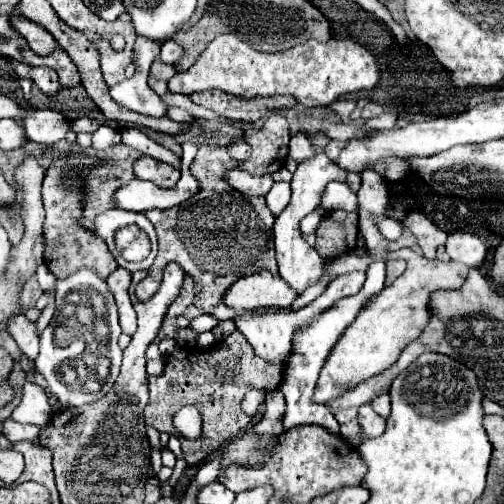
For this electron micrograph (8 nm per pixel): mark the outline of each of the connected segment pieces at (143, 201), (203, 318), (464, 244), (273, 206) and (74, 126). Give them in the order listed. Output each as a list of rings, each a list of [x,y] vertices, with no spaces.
[[[182,163],[182,179],[174,189],[152,187],[152,181],[132,179],[130,183],[116,189],[112,203],[124,211],[148,211],[148,209],[170,209],[184,203],[188,197],[198,193],[198,181],[192,177],[186,163]]]
[[[200,315],[200,317],[190,321],[190,329],[198,331],[198,333],[200,331],[210,331],[216,323],[218,323],[218,319],[212,319],[212,315]]]
[[[452,233],[446,241],[446,253],[452,261],[464,263],[468,267],[480,267],[486,259],[486,245],[478,235]]]
[[[286,181],[274,183],[272,189],[266,193],[266,205],[272,211],[272,215],[278,215],[280,211],[284,211],[288,201],[290,201],[290,183]]]
[[[80,117],[80,119],[76,119],[76,121],[72,121],[70,123],[70,131],[74,131],[76,135],[78,133],[92,133],[94,129],[98,129],[98,121],[92,121],[92,119],[88,119],[88,117]]]

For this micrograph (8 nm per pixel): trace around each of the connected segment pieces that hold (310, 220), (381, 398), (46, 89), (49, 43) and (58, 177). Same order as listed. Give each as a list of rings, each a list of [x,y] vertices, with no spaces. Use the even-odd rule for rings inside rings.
[[[314,209],[310,215],[306,215],[306,217],[302,219],[302,223],[300,223],[300,231],[302,231],[304,235],[314,233],[314,231],[318,229],[320,221],[322,221],[322,211],[320,211],[320,209]]]
[[[382,393],[378,395],[374,401],[372,401],[372,407],[378,415],[382,415],[384,419],[390,415],[390,395],[388,393]]]
[[[34,67],[32,69],[32,79],[38,85],[38,89],[46,95],[54,95],[56,87],[56,71],[52,67]]]
[[[10,17],[10,23],[22,37],[26,37],[30,49],[36,51],[40,57],[46,57],[46,55],[54,53],[54,49],[58,47],[56,39],[44,27],[36,25],[28,19],[18,19],[18,17]]]
[[[68,153],[66,157],[54,161],[46,173],[46,265],[58,279],[66,279],[84,267],[108,279],[108,275],[118,267],[104,241],[100,237],[94,237],[78,223],[82,209],[76,169],[80,165],[88,165],[88,161],[90,159],[84,153]]]

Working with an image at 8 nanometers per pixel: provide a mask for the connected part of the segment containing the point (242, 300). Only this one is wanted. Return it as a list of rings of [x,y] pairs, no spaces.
[[[260,271],[250,277],[238,279],[228,293],[224,295],[224,303],[232,309],[288,309],[290,303],[298,297],[298,293],[282,281],[280,275],[270,271]]]

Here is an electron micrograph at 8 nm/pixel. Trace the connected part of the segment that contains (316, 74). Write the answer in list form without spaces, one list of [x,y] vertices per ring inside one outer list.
[[[226,33],[218,35],[190,69],[178,71],[168,81],[168,89],[172,93],[184,95],[220,89],[246,99],[258,95],[292,95],[298,103],[306,107],[328,107],[342,95],[376,87],[378,79],[380,71],[374,55],[364,45],[352,39],[332,39],[328,43],[310,39],[282,53],[260,53],[240,41],[236,35]]]

